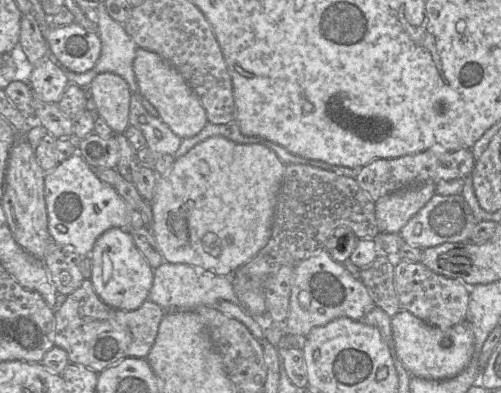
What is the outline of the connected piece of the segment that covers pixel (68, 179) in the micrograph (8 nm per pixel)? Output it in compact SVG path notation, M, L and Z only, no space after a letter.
M78 152L45 173L44 196L51 240L80 256L91 253L96 240L110 228L144 227L140 211L132 209L113 186L101 181Z

